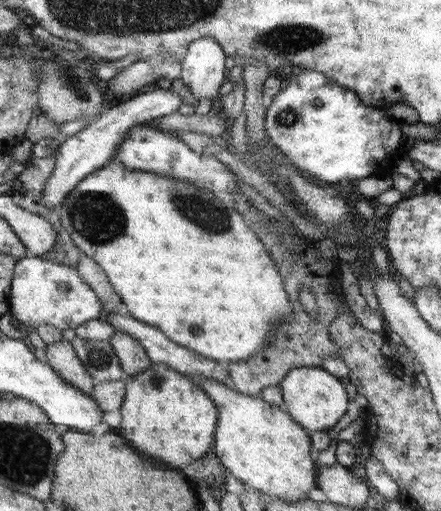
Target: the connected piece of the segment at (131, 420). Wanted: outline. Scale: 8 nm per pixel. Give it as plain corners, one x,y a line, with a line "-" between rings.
151,363
150,368
128,377
125,382
124,402
120,409
122,421
121,426
115,432
124,439
132,439
130,445
136,451
142,451
148,457
154,457
158,461
164,461
164,465
168,465
172,469
182,469
186,463
190,463
194,459
200,460
200,457
212,447
212,439
214,439
212,435
217,431
217,406
189,376
178,373
166,365

